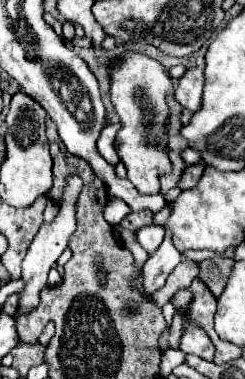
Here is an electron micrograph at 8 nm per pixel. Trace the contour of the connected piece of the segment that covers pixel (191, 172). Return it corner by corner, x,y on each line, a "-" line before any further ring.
197,163
197,165
189,165
189,167
183,171
183,177
179,179
177,187
179,187
179,189
183,189
183,191
185,191
185,189
195,187
195,183
201,179
203,171
205,171
205,167
203,167
201,163

